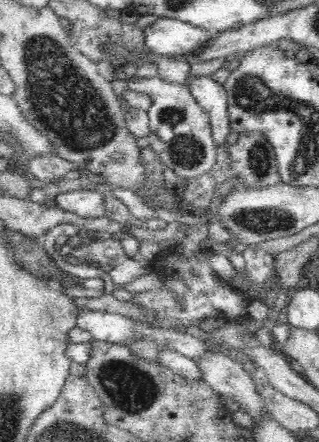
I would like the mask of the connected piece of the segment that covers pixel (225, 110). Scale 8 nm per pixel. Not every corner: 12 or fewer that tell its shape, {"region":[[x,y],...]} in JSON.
{"region":[[211,77],[189,82],[194,98],[210,113],[213,140],[226,164],[233,130],[225,87]]}

